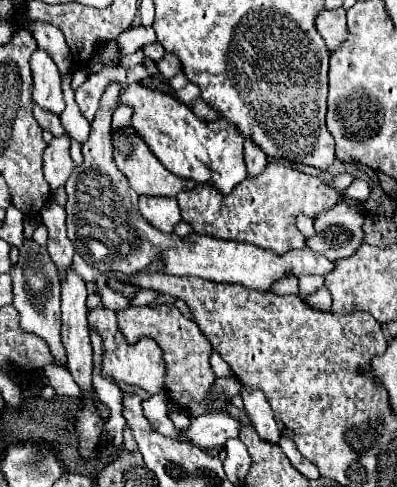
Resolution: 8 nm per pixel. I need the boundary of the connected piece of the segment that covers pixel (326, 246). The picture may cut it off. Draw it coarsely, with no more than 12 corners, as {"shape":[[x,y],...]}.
{"shape":[[344,201],[314,221],[308,247],[348,259],[362,245],[364,205]]}

